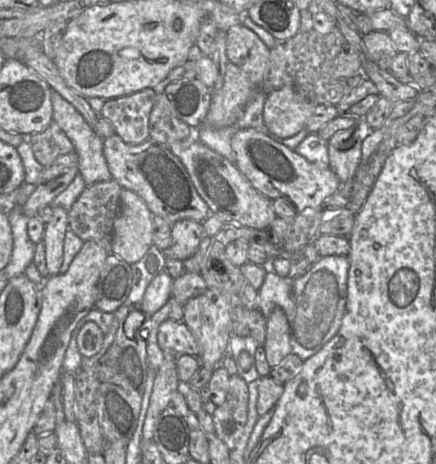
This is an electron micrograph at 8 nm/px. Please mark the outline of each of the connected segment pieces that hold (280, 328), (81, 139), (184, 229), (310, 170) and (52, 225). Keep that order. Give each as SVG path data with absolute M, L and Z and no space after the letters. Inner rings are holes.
M275 308L267 318L266 339L263 344L265 357L272 367L277 366L287 355L292 354L290 328L283 309Z
M51 90L52 121L66 134L78 156L78 174L87 186L112 179L100 138L75 107Z
M179 220L171 227L171 245L163 252L171 259L183 260L193 256L207 236L203 224L194 220Z
M253 128L237 130L231 138L231 147L236 155L236 167L258 192L271 200L284 199L297 212L320 206L342 185L329 167L320 168Z
M53 207L52 218L45 224L43 243L50 276L60 274L60 268L63 263L65 234L70 229L67 211L62 207Z

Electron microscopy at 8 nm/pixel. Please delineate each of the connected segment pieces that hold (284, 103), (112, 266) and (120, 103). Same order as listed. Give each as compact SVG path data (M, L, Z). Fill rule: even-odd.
M292 88L275 90L266 95L265 125L275 135L290 138L306 127L315 106Z
M109 252L97 282L94 308L114 313L128 298L133 286L130 264Z
M146 88L130 95L105 100L100 117L107 119L115 135L125 143L138 145L150 139L149 117L157 89Z

